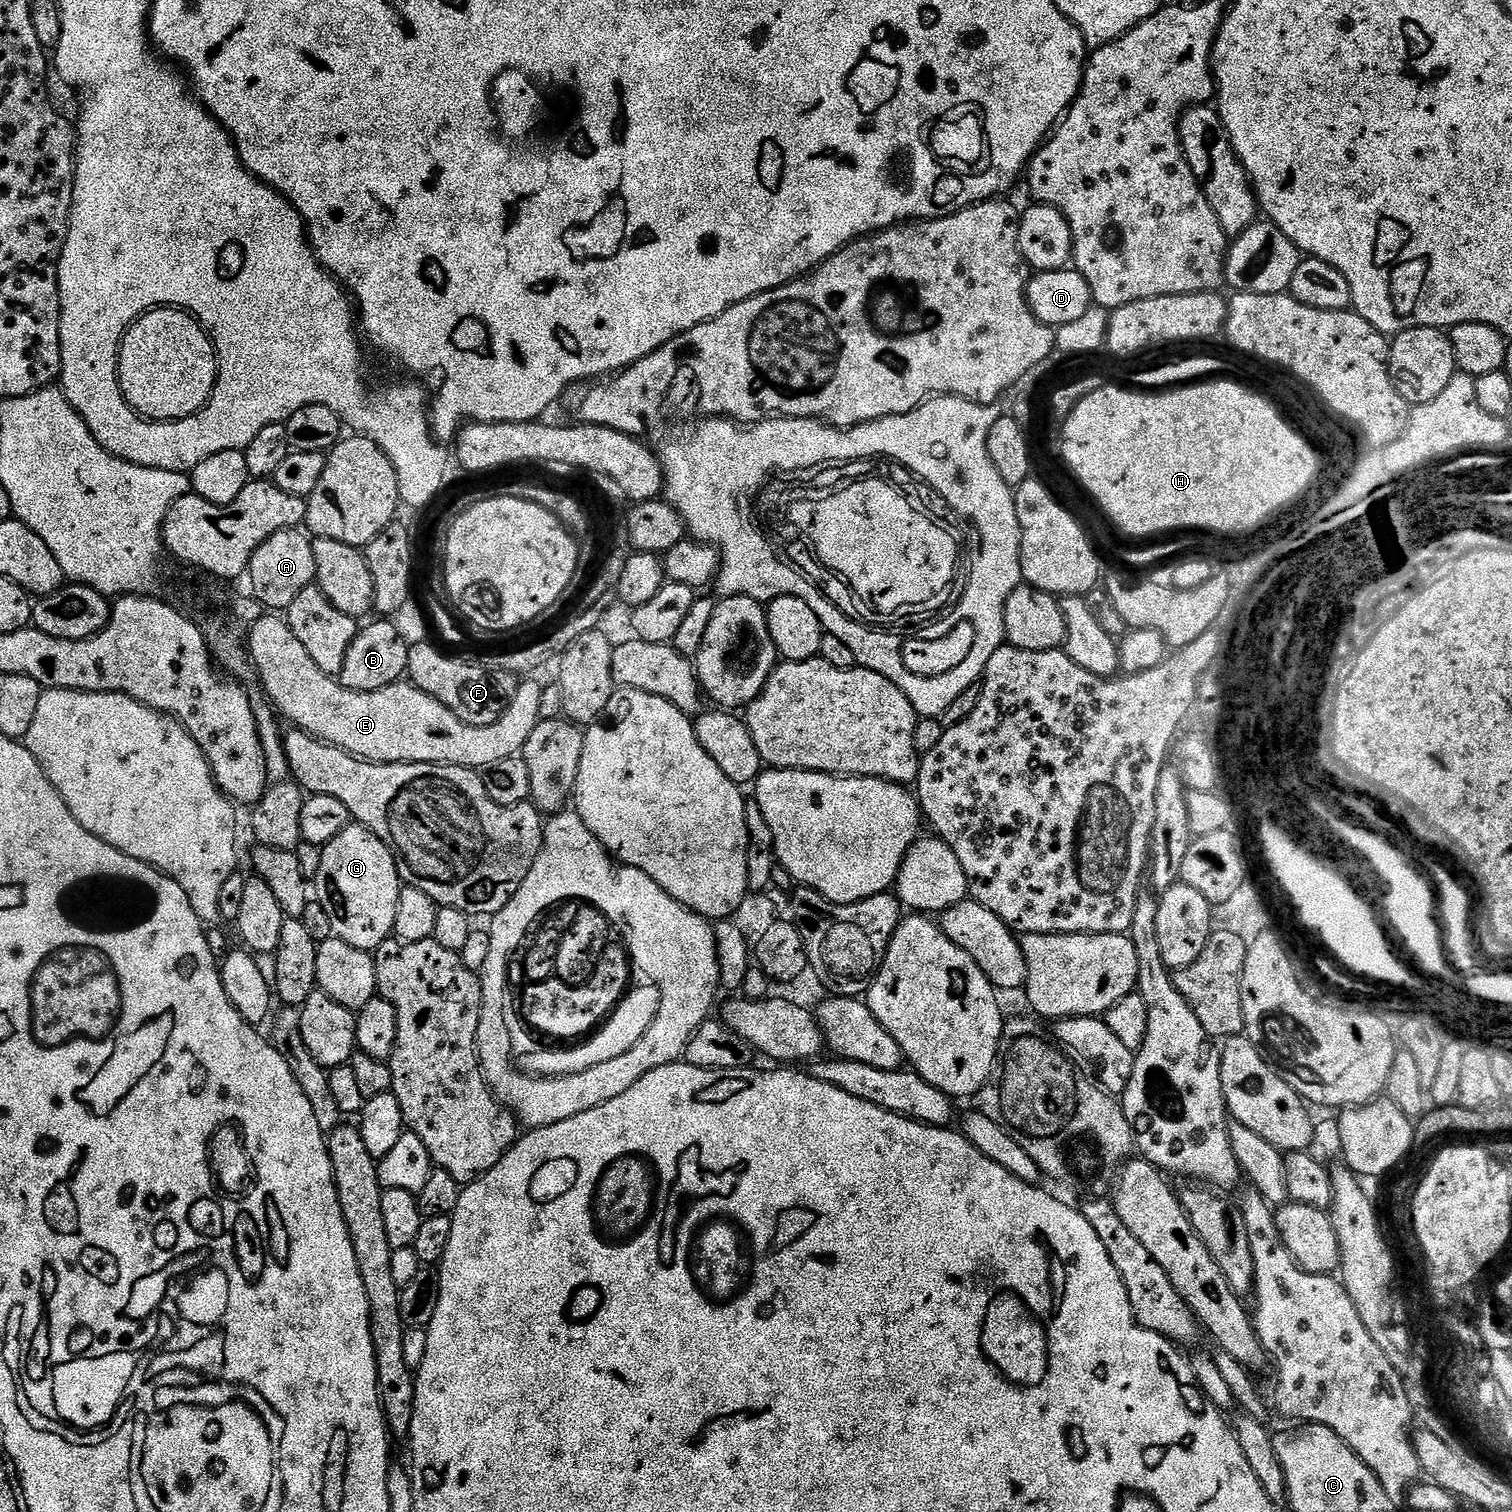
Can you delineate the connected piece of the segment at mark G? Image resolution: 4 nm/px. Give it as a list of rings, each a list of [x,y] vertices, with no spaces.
[[[355,822],[338,834],[329,844],[320,849],[321,865],[314,877],[314,896],[326,910],[330,918],[332,935],[342,942],[350,942],[350,946],[358,946],[358,950],[375,953],[392,935],[394,914],[398,910],[398,898],[402,881],[396,869],[397,859],[389,845],[380,840],[364,825]]]

